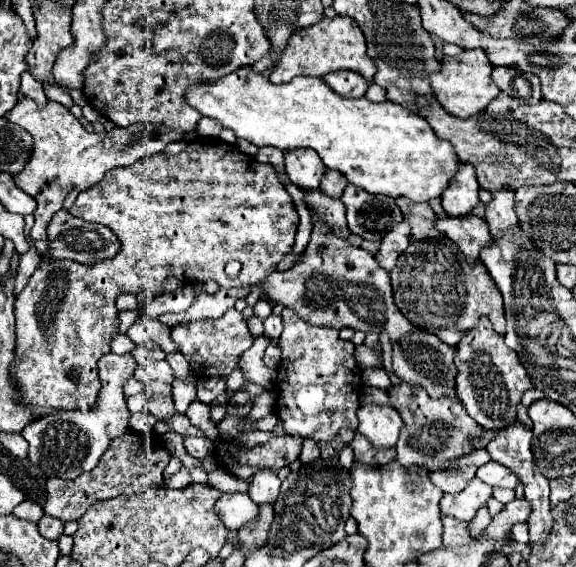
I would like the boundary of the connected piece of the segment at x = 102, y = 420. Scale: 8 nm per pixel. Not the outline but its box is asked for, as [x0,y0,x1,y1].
[22,353,136,479]

